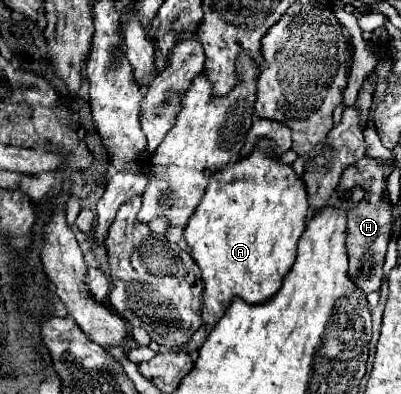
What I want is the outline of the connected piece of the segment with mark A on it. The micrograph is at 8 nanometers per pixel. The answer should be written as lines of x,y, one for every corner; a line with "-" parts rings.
259,141
259,145
249,157
231,161
209,179
209,187
203,195
203,201
189,219
189,225
185,229
187,249
193,261
199,265
205,283
205,309
201,313
201,327
205,329
213,327
221,319
221,315
225,315
233,297
241,297
247,303
269,301
281,289
283,277
295,263
297,241
307,225
307,191
303,181
299,181
299,177
289,165
281,165
277,157
269,157
263,151
267,145
269,141

